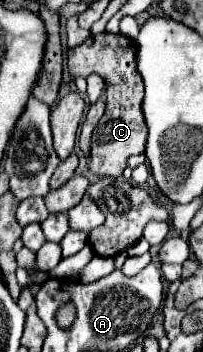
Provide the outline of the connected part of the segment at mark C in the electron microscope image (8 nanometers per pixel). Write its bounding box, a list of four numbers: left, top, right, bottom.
[67,35,147,177]

